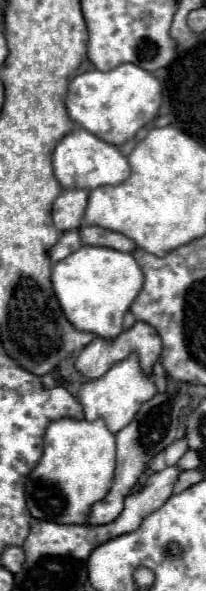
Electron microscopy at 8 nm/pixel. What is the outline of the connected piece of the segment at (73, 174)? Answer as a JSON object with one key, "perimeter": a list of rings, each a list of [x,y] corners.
{"perimeter":[[[76,129],[58,143],[54,157],[52,157],[52,165],[54,165],[54,175],[58,183],[62,185],[62,189],[92,191],[104,185],[120,185],[122,181],[128,179],[128,173],[130,173],[128,161],[120,153],[120,149],[114,145],[108,145],[106,141],[88,133],[86,129]]]}

